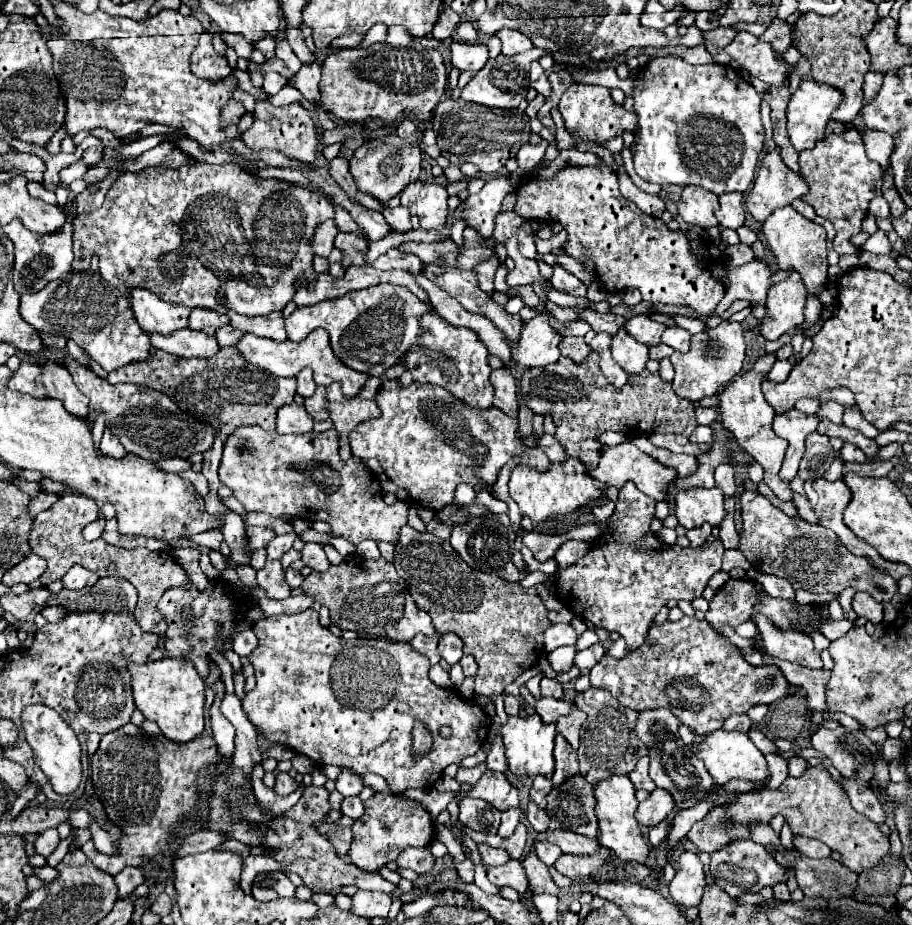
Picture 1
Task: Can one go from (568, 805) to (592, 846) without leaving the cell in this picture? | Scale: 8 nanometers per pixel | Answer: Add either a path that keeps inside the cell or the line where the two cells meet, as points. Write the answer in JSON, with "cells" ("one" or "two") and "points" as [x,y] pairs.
{"cells":"two","points":[[549,829],[564,829],[576,832],[576,834],[587,836],[588,838],[597,837]]}

